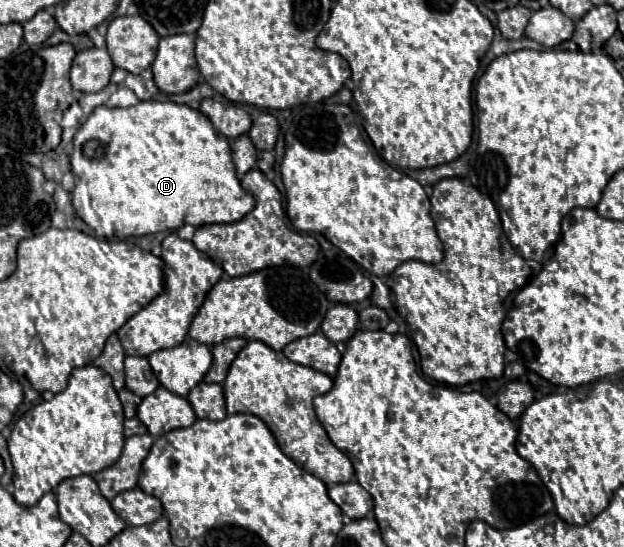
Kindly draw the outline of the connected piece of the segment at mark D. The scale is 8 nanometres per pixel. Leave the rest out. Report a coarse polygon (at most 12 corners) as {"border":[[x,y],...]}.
{"border":[[96,107],[74,210],[98,237],[234,223],[256,205],[200,111]]}

